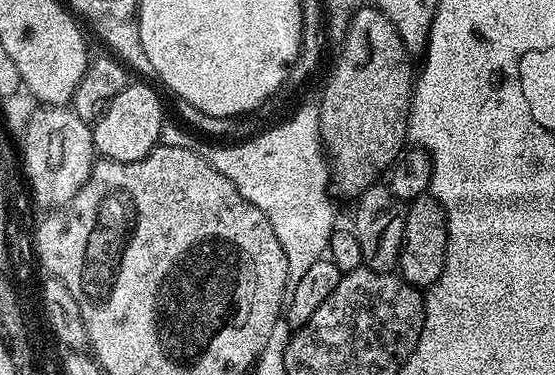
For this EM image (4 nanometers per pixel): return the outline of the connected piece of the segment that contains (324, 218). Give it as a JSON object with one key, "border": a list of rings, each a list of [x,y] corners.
{"border":[[[314,103],[307,104],[304,108],[297,109],[291,120],[284,124],[279,124],[244,144],[231,144],[228,148],[222,148],[219,144],[199,145],[199,140],[195,137],[198,135],[183,128],[178,128],[171,122],[164,123],[162,143],[197,149],[201,158],[221,170],[221,174],[225,174],[225,178],[229,178],[229,182],[237,186],[240,194],[253,202],[253,206],[257,206],[257,210],[261,210],[265,218],[269,218],[269,226],[273,226],[273,234],[277,234],[277,242],[281,242],[281,250],[285,250],[287,281],[283,303],[286,305],[293,302],[293,290],[297,290],[301,278],[313,267],[313,262],[324,259],[331,243],[331,233],[337,228],[335,204],[331,201],[331,169],[319,133],[318,107]]]}

